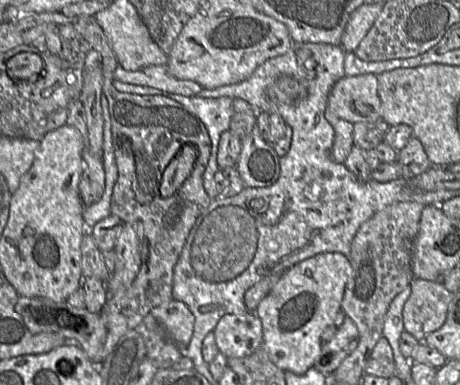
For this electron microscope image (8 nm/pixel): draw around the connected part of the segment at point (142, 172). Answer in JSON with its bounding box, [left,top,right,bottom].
[71,16,211,357]

